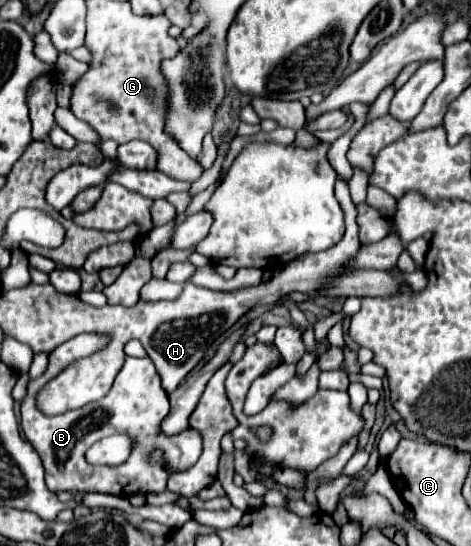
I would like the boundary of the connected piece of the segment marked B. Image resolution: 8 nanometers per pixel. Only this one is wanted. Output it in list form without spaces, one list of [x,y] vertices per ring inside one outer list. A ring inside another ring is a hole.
[[[84,333],[62,343],[54,353],[50,353],[50,363],[46,373],[40,379],[28,383],[28,395],[22,403],[22,431],[30,441],[30,445],[38,451],[46,469],[46,485],[54,493],[60,493],[60,491],[92,493],[94,491],[94,493],[130,497],[132,493],[164,491],[170,473],[186,471],[198,461],[202,453],[202,435],[196,429],[186,429],[184,433],[174,437],[164,437],[160,433],[160,421],[166,417],[170,403],[168,403],[168,395],[160,385],[160,375],[156,373],[154,363],[150,359],[126,357],[124,367],[116,375],[114,387],[110,389],[110,393],[92,405],[84,405],[82,409],[68,411],[62,415],[52,415],[52,417],[46,417],[36,407],[36,395],[48,381],[60,375],[70,363],[78,361],[80,357],[88,357],[90,353],[94,353],[96,349],[102,349],[104,345],[106,345],[106,339],[102,335]],[[114,433],[128,433],[138,437],[138,445],[132,451],[130,459],[118,467],[94,467],[86,463],[84,453],[88,451],[88,447],[92,447],[96,441]],[[156,449],[164,453],[166,465],[148,461],[148,455]]]

